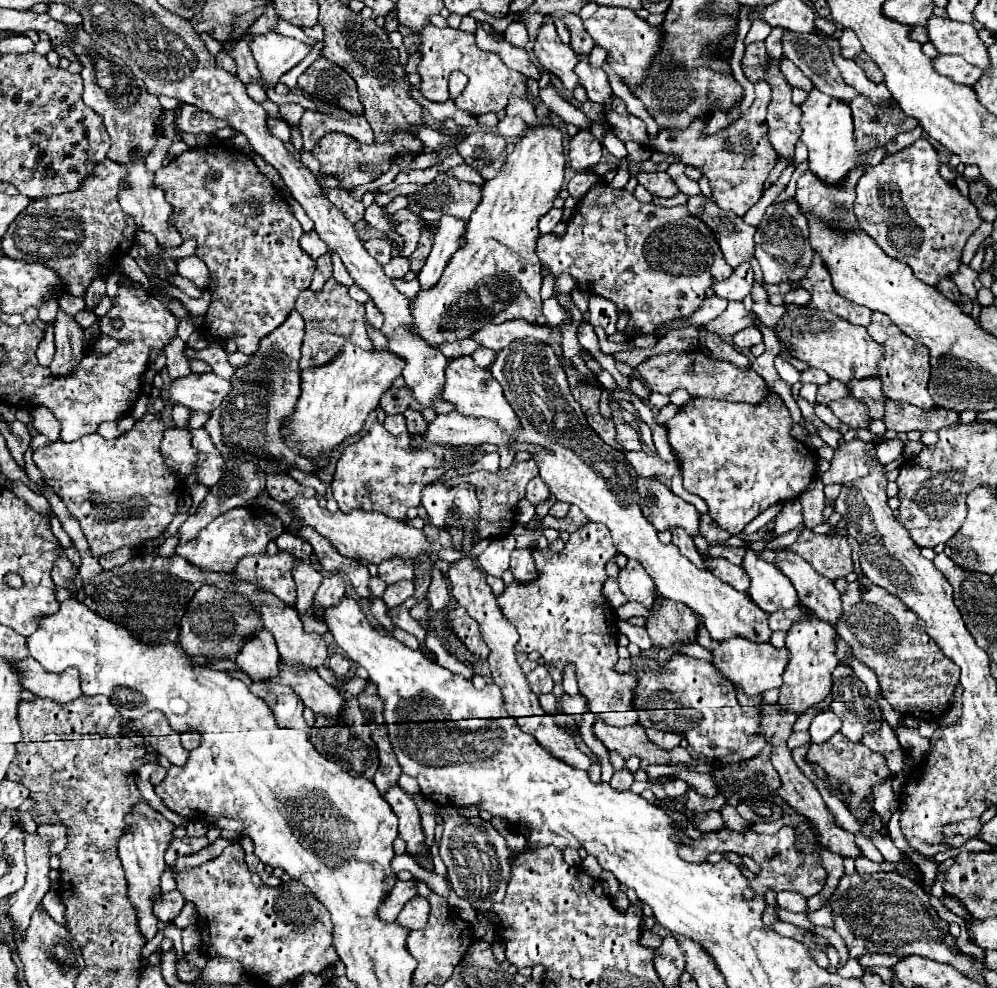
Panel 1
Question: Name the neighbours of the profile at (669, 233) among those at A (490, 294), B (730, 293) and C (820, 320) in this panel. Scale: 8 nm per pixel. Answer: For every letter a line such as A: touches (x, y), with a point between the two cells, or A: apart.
A: touches (535, 250)
B: touches (724, 278)
C: apart

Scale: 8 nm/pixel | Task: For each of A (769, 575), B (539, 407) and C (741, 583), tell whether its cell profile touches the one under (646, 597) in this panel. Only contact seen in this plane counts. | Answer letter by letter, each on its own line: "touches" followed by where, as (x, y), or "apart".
A: apart
B: touches (644, 571)
C: apart

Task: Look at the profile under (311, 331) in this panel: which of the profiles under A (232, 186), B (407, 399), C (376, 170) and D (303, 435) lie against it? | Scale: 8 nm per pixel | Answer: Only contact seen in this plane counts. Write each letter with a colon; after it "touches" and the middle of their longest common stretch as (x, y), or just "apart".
A: touches (298, 296)
B: apart
C: apart
D: touches (338, 354)

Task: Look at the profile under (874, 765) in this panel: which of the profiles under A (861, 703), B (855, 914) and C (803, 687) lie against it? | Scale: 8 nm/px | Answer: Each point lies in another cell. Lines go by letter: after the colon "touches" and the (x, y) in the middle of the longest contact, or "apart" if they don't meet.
A: touches (848, 738)
B: apart
C: apart

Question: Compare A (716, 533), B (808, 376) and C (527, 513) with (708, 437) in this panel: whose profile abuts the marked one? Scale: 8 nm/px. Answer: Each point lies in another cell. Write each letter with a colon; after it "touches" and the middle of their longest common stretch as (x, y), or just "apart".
A: touches (719, 525)
B: apart
C: apart

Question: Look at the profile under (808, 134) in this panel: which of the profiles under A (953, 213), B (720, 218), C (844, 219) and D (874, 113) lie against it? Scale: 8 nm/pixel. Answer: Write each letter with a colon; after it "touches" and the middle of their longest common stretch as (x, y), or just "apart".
A: touches (876, 164)
B: apart
C: touches (833, 185)
D: touches (855, 137)

